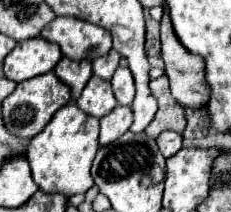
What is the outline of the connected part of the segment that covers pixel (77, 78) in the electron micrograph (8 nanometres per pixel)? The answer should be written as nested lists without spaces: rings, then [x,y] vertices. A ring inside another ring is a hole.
[[[62,57],[58,65],[54,67],[54,73],[62,83],[66,83],[72,91],[72,101],[76,101],[86,87],[88,79],[92,77],[92,65],[90,61],[72,61],[68,57]]]

